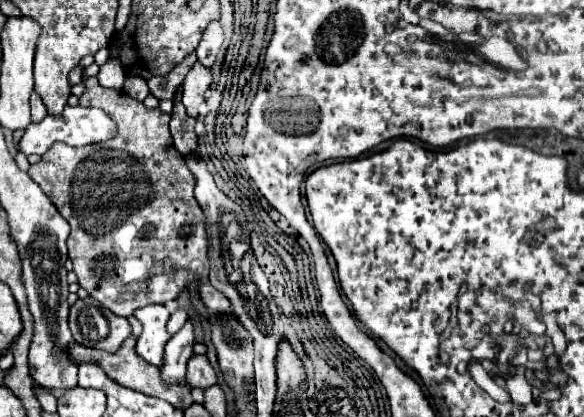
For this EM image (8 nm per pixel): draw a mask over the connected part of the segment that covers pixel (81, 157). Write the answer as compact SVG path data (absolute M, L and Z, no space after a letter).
M86 77L82 83L84 83L84 93L80 95L80 105L82 107L100 107L100 109L104 109L112 119L116 119L116 123L118 123L118 135L114 139L110 139L110 141L104 141L104 143L98 143L98 145L90 145L90 147L66 147L64 143L54 143L42 155L42 159L28 169L28 175L42 187L42 191L50 197L50 201L60 211L60 215L72 227L72 233L68 237L68 257L74 263L74 273L78 275L80 287L84 287L96 301L100 301L106 309L114 311L116 315L130 317L136 309L146 307L150 303L164 305L164 303L176 299L188 283L200 281L200 279L206 279L208 277L210 263L208 263L208 255L206 255L208 239L206 239L206 227L204 227L204 213L200 211L200 205L194 199L196 179L192 179L192 171L188 171L188 165L184 163L184 157L176 151L176 147L172 147L172 135L170 135L170 129L168 129L170 115L168 113L162 113L160 109L146 109L142 101L136 101L136 99L128 97L122 91L100 87L100 83L98 83L96 77Z

